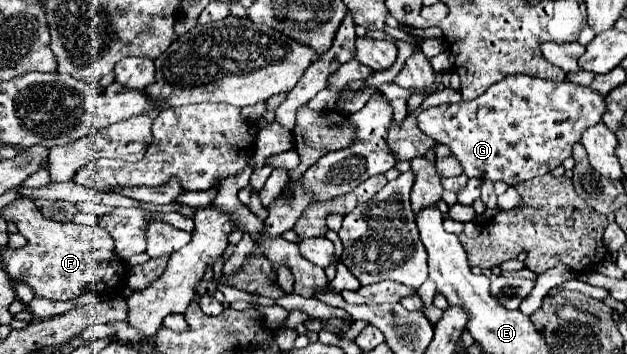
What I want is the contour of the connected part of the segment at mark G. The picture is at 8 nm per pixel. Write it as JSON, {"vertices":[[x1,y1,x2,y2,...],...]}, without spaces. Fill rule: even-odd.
{"vertices":[[513,75,495,83,473,101,421,111,417,115,417,127,437,143,449,145,467,177,515,185,545,175,571,157,573,143,581,139,587,127,601,121,603,111,603,97,589,87]]}

